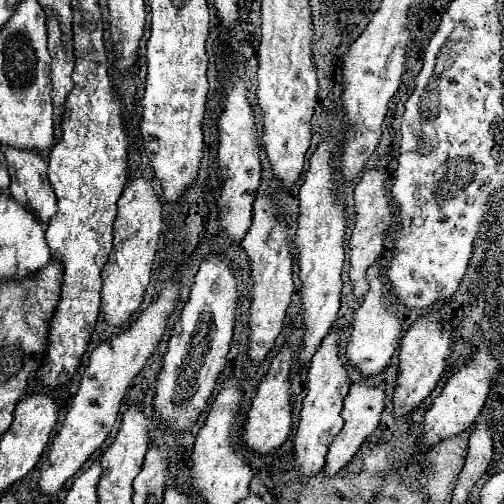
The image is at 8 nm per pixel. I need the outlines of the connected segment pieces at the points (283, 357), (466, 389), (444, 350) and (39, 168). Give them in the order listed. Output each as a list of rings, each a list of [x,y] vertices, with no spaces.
[[[285,343],[283,349],[273,357],[269,373],[261,379],[257,395],[253,397],[251,409],[247,413],[247,423],[245,423],[245,429],[243,429],[243,441],[249,449],[253,449],[257,453],[275,451],[277,447],[281,447],[287,441],[287,437],[291,433],[291,423],[293,423],[291,397],[293,397],[293,393],[291,393],[289,371],[291,371],[293,357],[295,357],[293,347],[289,343]]]
[[[477,351],[459,373],[449,377],[441,395],[435,397],[431,409],[425,413],[425,445],[433,445],[445,437],[457,435],[477,419],[497,369],[499,369],[499,361],[491,351]]]
[[[429,313],[419,317],[409,331],[401,339],[401,349],[399,349],[399,377],[397,377],[397,389],[393,395],[395,403],[395,415],[401,417],[413,409],[419,407],[419,403],[435,389],[439,377],[447,369],[447,359],[451,355],[451,345],[453,343],[439,343],[439,325],[443,319],[437,313]]]
[[[3,147],[3,151],[9,163],[11,197],[27,207],[41,223],[47,223],[57,211],[57,199],[47,179],[47,163],[35,149]]]

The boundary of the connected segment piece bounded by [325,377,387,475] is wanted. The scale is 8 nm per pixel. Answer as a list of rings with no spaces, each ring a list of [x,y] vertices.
[[[361,379],[357,383],[351,383],[351,389],[345,397],[345,405],[343,405],[343,419],[345,425],[339,431],[339,435],[333,439],[333,443],[329,445],[329,453],[327,453],[327,463],[325,463],[325,473],[327,475],[335,475],[335,471],[339,471],[343,465],[347,465],[351,461],[351,457],[357,453],[357,449],[361,447],[361,443],[379,427],[379,419],[381,413],[385,409],[385,387],[381,387],[375,379]]]

